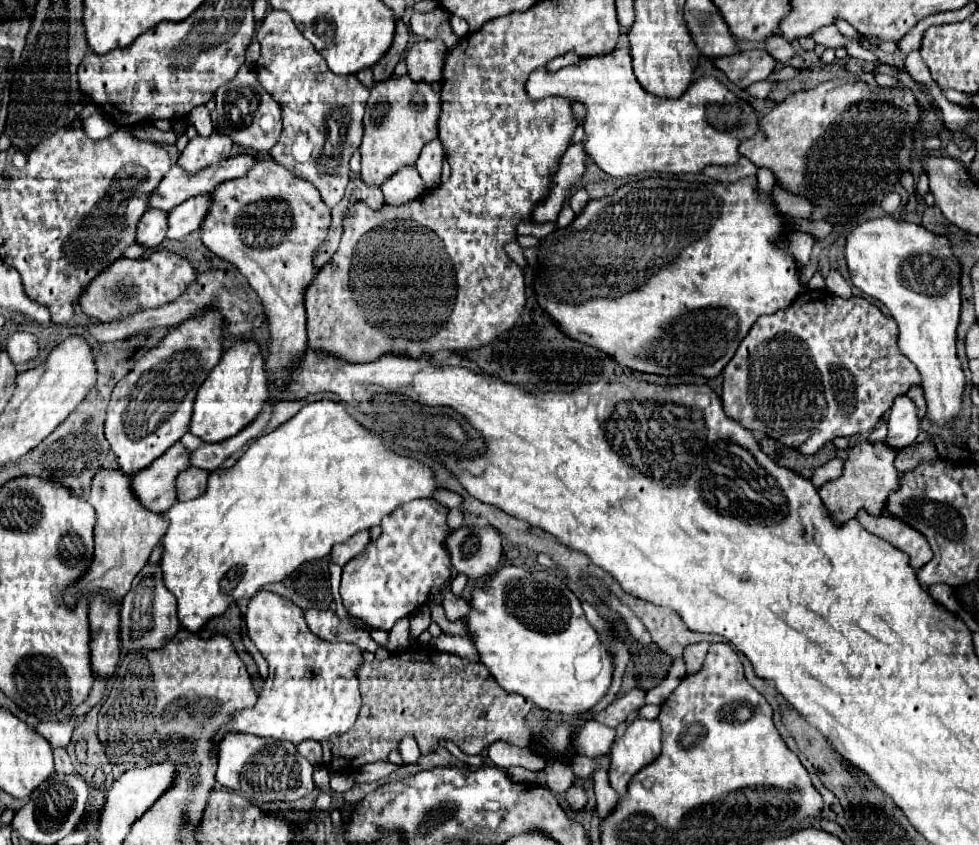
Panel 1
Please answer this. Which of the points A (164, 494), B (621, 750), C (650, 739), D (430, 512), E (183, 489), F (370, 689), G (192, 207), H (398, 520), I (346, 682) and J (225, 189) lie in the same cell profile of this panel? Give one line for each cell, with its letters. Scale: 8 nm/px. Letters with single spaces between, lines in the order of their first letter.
A
B C
D H
E
F
G
I
J

